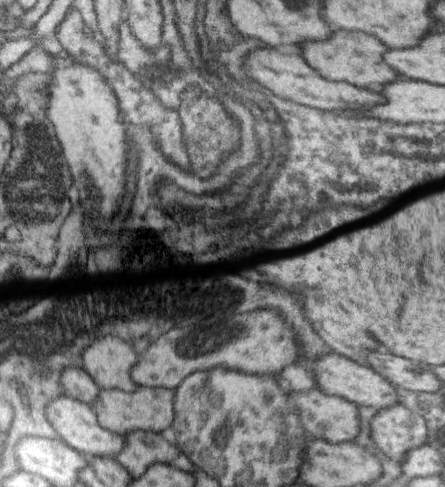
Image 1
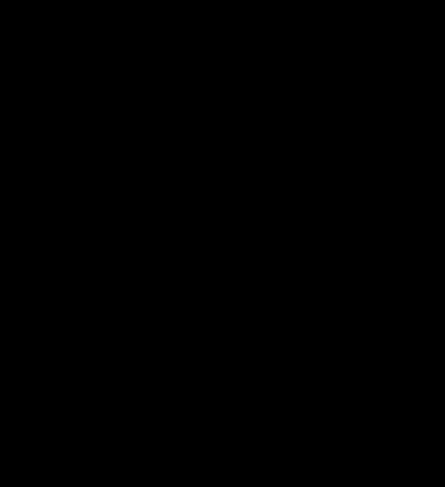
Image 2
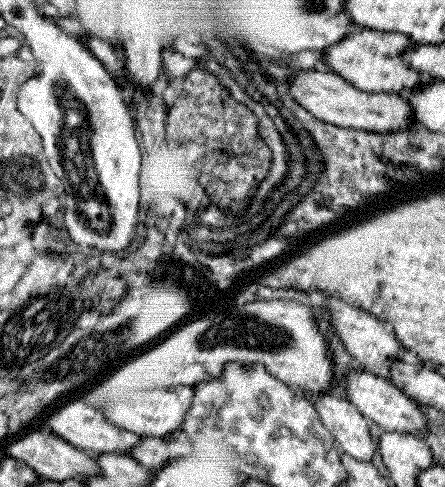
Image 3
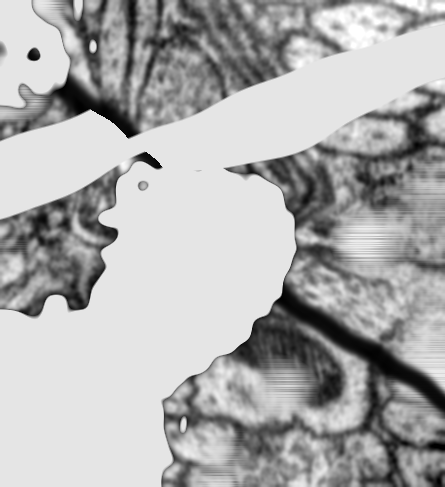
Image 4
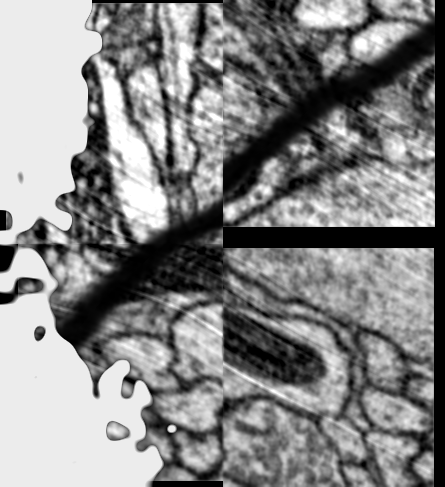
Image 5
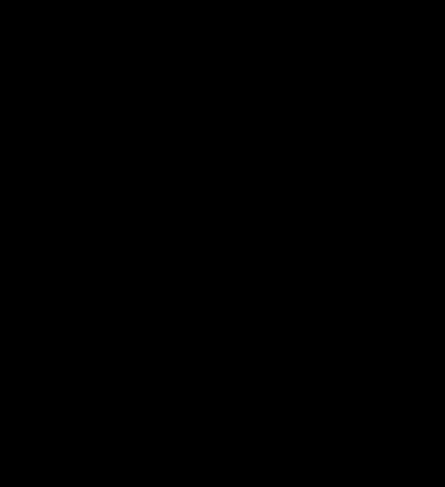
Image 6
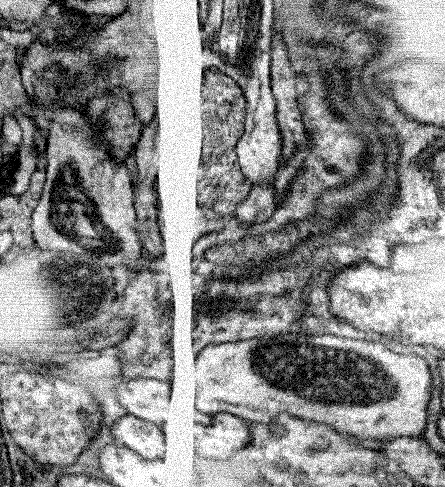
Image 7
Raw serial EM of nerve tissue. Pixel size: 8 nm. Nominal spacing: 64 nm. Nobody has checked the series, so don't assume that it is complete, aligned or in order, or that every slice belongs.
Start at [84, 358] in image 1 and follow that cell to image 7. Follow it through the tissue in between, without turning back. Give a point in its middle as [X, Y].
[149, 400]

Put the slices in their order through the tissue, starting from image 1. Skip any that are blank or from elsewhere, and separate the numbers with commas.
1, 3, 4, 5, 7

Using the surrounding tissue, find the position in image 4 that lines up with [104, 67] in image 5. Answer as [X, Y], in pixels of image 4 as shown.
[66, 34]

